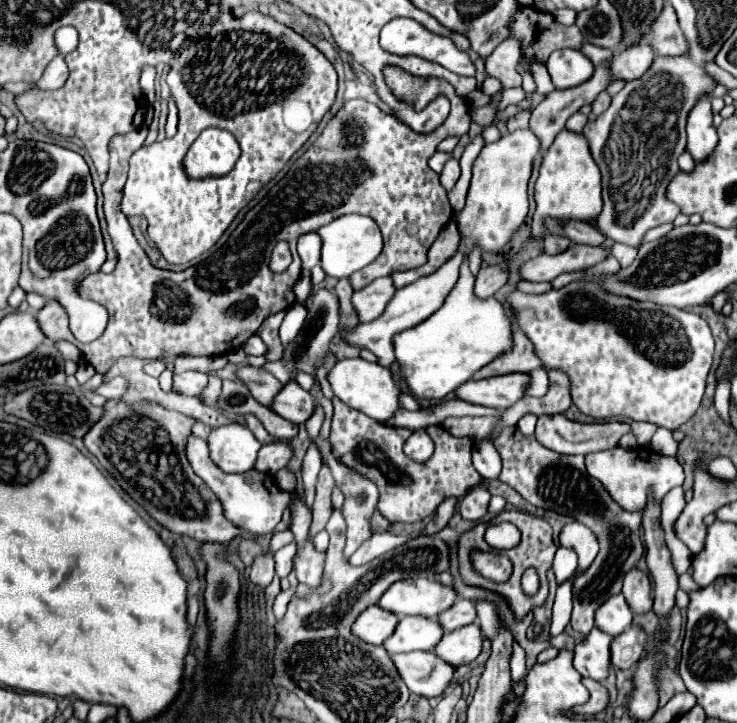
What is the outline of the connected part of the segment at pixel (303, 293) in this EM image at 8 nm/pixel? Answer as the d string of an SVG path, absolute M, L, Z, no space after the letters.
M302 271L300 279L298 279L298 281L296 281L296 285L294 285L296 303L300 303L300 305L306 305L310 291L312 291L312 287L310 287L310 273L308 273L308 271Z

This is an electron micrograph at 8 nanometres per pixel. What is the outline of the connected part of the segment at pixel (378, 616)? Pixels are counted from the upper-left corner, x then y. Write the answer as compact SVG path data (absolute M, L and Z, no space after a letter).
M372 605L364 609L356 621L352 623L352 633L370 645L382 645L388 635L392 635L392 627L396 627L398 617Z

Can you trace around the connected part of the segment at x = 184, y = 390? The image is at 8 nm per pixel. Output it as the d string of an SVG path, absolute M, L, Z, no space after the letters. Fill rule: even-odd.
M188 371L188 373L176 373L174 375L174 385L172 391L184 397L198 397L202 389L208 383L208 375L198 373L198 371Z

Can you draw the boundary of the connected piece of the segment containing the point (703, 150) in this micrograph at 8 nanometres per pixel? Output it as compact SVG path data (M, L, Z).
M702 95L692 111L688 113L686 121L686 133L688 133L688 151L692 153L694 161L704 161L706 155L710 155L718 143L716 129L712 125L712 109L710 109L710 97Z

